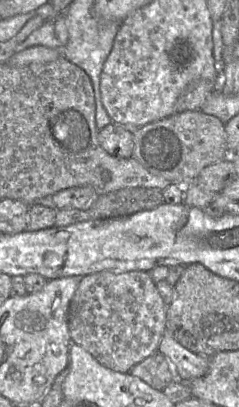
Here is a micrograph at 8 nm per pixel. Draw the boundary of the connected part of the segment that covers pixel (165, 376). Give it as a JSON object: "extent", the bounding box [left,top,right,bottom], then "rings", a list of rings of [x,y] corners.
{"extent":[129,351,176,391],"rings":[[[159,351],[133,366],[129,373],[161,391],[176,378],[171,363]]]}

